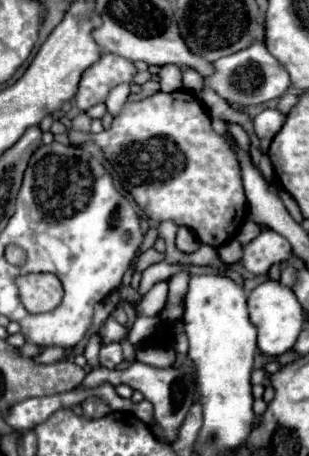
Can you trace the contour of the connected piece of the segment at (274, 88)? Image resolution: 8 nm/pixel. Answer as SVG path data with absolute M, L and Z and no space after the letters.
M256 41L248 49L242 49L240 53L234 53L232 57L220 57L220 61L214 61L214 73L212 77L204 77L204 87L210 87L216 91L222 99L226 99L230 105L262 105L274 97L280 97L290 87L290 77L284 71L284 67L268 53L264 43Z

